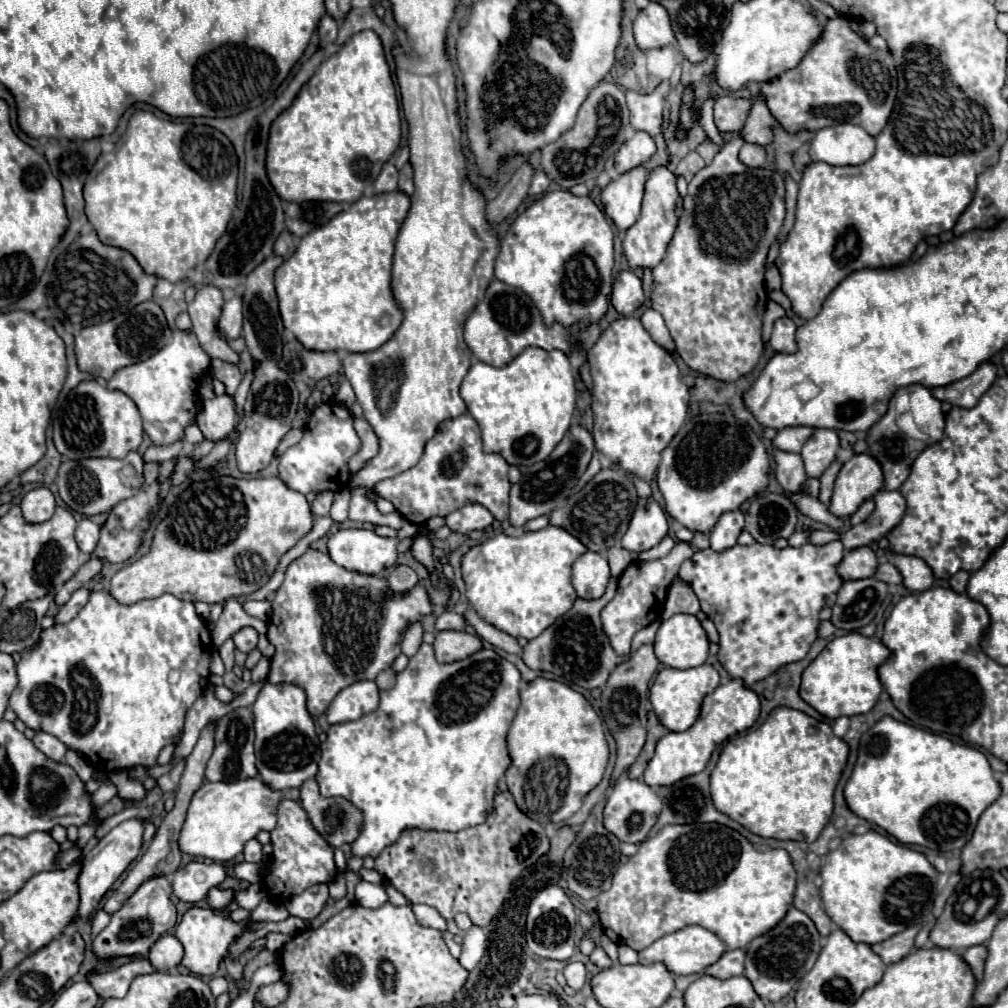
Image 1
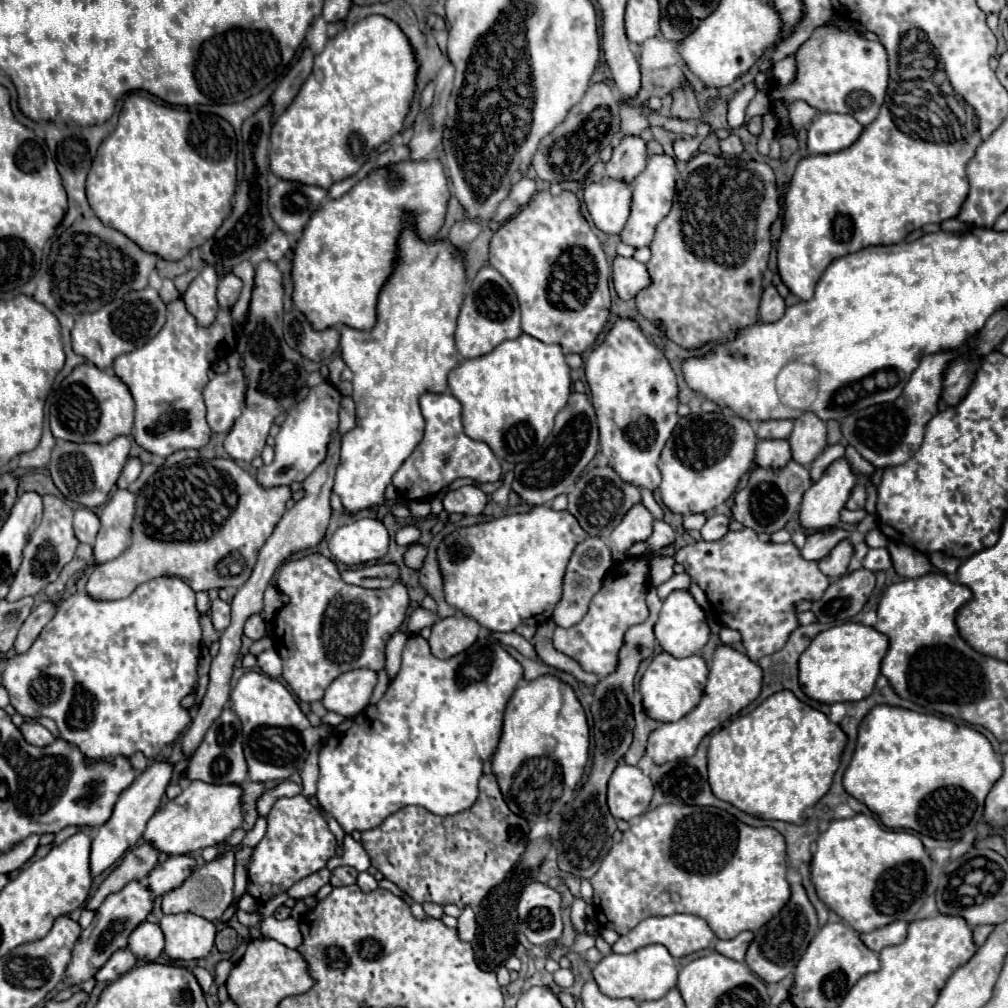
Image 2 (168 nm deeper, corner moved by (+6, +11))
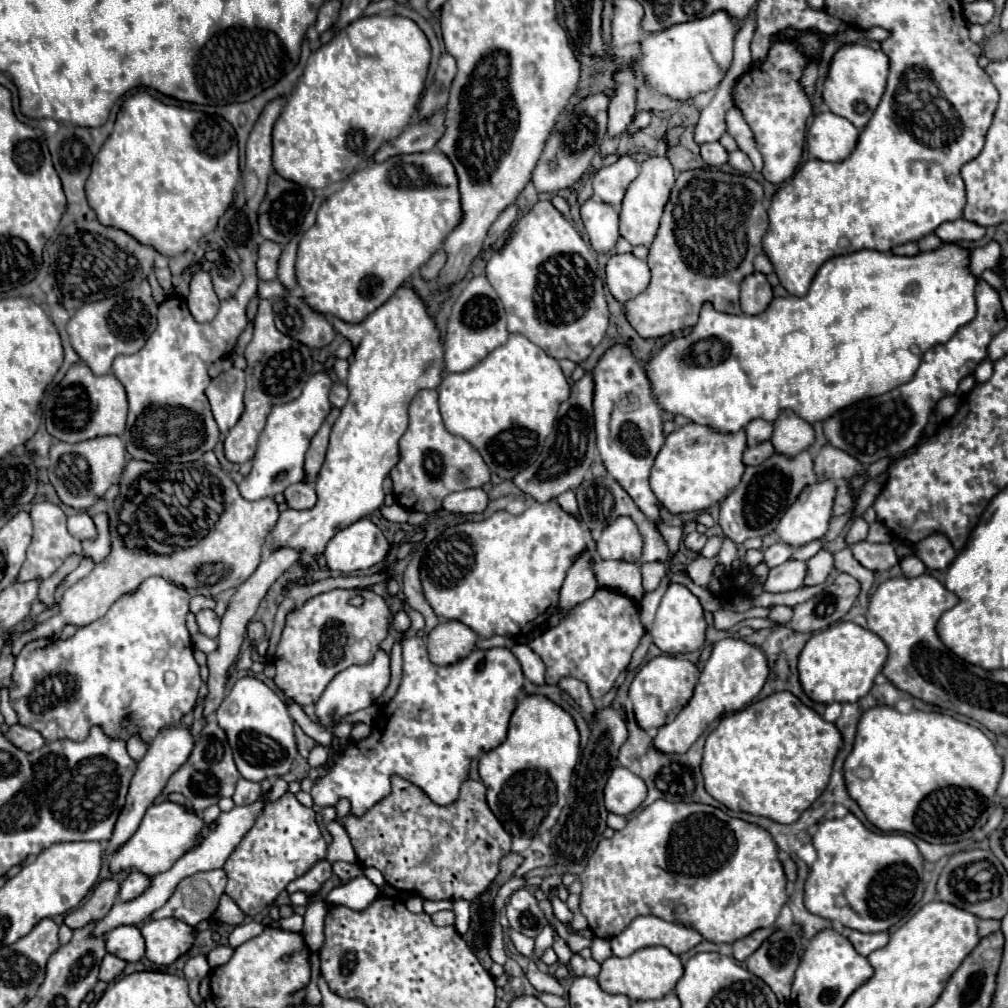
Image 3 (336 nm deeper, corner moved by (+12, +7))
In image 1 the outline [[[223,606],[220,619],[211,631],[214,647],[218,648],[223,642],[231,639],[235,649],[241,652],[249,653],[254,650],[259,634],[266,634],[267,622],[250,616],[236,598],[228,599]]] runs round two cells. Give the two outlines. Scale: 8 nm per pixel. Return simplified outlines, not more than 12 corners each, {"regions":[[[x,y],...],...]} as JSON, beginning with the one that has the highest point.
{"regions":[[[230,598],[211,631],[214,647],[251,627],[266,634],[267,622]],[[246,627],[231,640],[235,649],[249,653],[257,647],[258,632]]]}

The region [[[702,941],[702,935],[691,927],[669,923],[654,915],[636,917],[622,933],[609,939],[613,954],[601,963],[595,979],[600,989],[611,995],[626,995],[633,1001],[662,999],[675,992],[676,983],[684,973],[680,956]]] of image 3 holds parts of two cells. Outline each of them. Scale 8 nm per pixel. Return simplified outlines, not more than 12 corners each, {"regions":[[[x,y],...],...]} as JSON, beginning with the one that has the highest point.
{"regions":[[[636,917],[609,939],[616,957],[643,947],[683,955],[703,941],[685,925]],[[667,947],[601,963],[600,989],[633,1001],[675,992],[684,973]]]}

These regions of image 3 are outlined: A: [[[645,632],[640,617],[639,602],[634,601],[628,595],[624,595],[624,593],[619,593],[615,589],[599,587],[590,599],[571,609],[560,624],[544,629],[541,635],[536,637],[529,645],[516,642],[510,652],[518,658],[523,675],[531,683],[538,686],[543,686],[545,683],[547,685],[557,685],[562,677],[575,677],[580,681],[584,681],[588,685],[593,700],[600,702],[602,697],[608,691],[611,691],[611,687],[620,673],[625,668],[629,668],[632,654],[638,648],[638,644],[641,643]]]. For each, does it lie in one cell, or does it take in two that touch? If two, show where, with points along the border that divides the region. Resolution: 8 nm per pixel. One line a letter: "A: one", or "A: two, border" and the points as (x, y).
A: two, border (529, 645), (543, 662), (545, 682)

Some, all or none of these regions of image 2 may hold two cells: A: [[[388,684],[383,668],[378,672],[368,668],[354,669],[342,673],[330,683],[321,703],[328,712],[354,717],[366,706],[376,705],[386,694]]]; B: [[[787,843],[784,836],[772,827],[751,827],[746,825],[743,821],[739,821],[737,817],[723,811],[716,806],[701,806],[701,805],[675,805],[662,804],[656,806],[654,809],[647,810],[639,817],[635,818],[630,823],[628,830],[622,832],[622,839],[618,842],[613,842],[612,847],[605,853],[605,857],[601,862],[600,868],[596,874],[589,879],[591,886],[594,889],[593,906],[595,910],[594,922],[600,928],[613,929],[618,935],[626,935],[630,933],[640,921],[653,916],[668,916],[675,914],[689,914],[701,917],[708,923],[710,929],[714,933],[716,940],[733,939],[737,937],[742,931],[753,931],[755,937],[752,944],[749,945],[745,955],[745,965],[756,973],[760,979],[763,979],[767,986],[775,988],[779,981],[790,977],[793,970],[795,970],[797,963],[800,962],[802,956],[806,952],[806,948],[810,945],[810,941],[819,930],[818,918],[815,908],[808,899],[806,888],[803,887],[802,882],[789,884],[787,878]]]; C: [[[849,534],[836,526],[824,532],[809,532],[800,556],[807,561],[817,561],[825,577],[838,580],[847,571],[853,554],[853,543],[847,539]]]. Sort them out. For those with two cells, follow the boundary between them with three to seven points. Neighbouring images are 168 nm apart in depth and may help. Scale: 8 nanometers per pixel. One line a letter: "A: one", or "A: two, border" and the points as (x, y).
A: two, border (376, 671), (377, 679), (367, 702), (369, 704)
B: two, border (789, 884), (790, 895), (785, 905), (777, 915), (755, 932)
C: two, border (846, 539), (842, 538), (817, 562)

